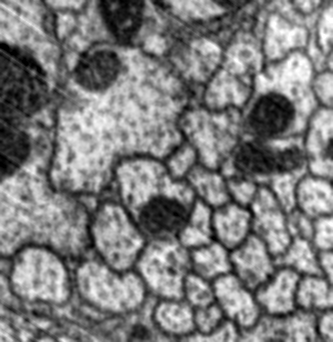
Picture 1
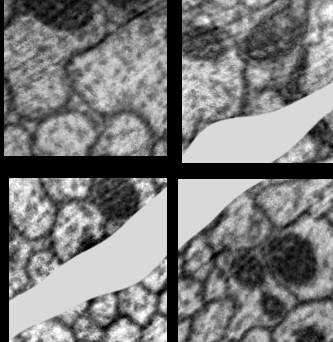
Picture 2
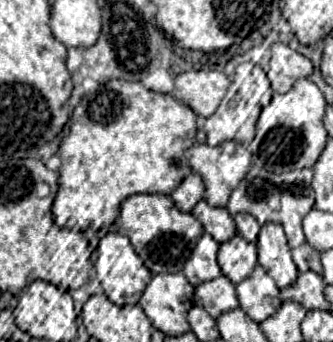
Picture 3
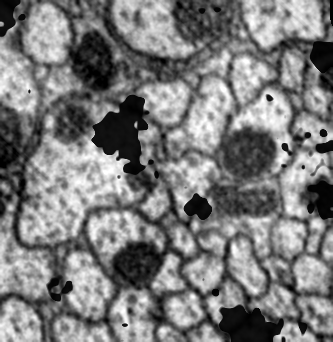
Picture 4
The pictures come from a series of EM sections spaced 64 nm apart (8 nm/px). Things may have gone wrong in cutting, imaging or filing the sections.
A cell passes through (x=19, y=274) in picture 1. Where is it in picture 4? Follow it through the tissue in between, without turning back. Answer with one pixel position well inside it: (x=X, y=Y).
(x=14, y=330)

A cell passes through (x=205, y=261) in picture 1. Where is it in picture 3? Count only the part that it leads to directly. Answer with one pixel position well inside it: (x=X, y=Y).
(x=219, y=296)

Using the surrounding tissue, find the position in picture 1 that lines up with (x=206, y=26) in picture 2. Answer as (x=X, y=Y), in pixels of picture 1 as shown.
(x=82, y=57)

